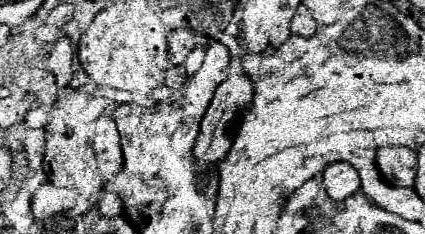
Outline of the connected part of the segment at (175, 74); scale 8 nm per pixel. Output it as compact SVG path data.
M171 66L169 70L165 70L165 80L163 80L169 88L181 88L181 84L185 82L185 72L181 66Z

